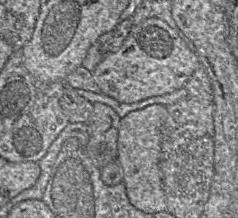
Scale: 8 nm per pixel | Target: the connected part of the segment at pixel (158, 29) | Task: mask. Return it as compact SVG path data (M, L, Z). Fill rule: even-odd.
M151 17L137 25L132 25L120 48L115 52L105 53L92 73L103 94L121 103L135 103L185 87L185 84L199 65L197 54L187 46L178 32L164 20Z

